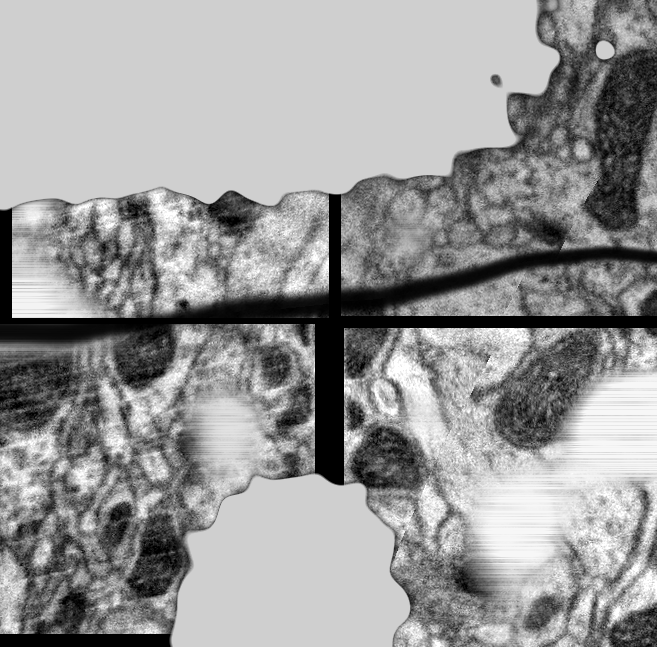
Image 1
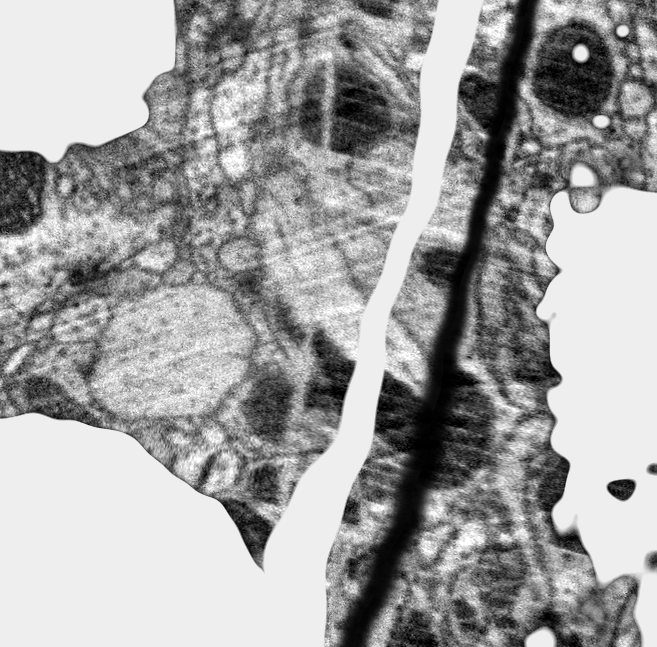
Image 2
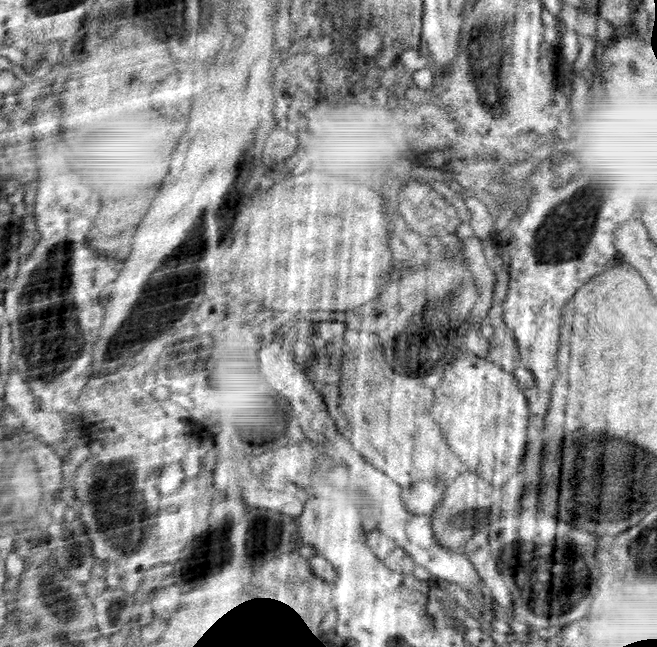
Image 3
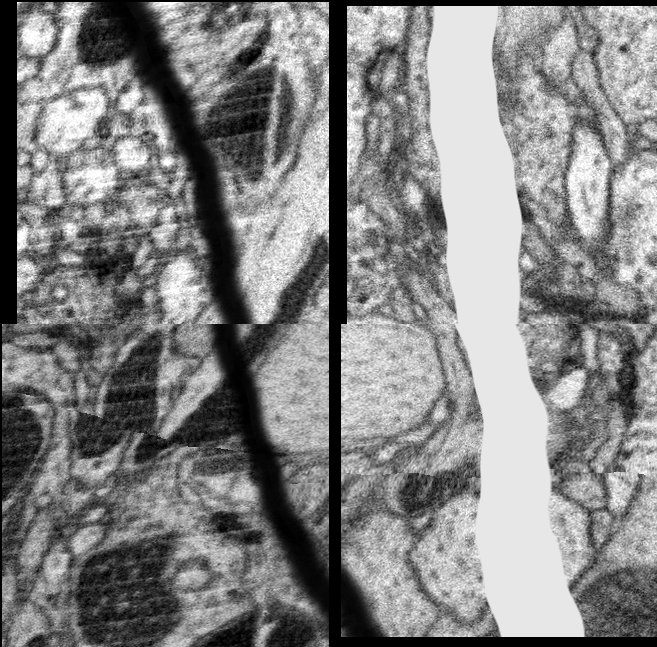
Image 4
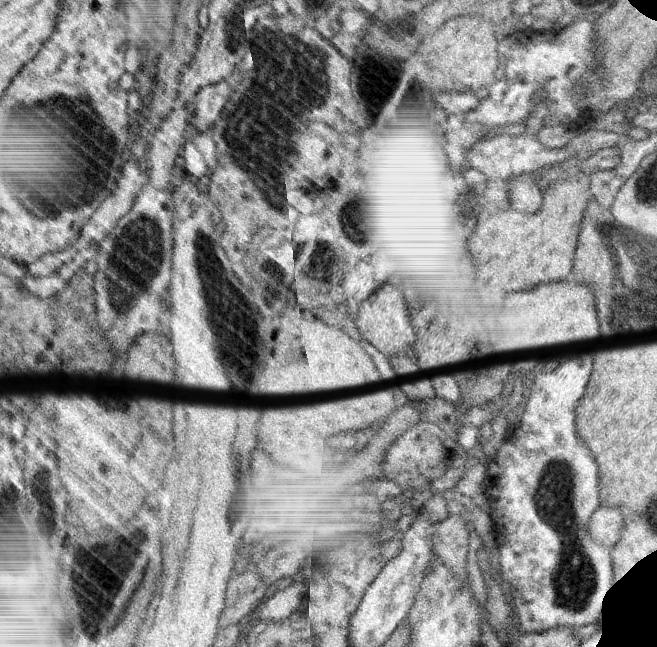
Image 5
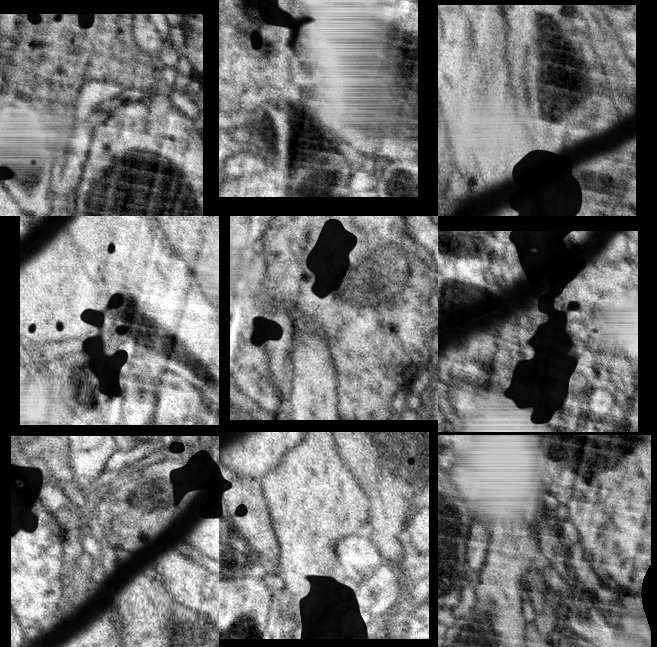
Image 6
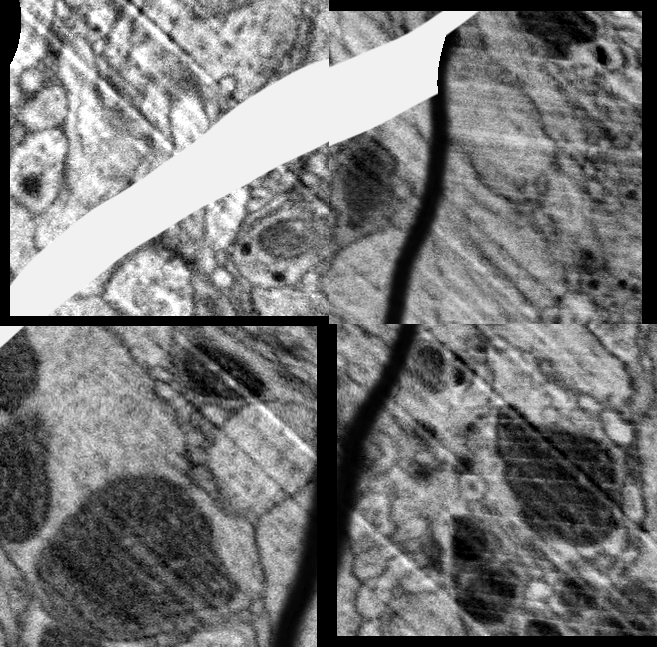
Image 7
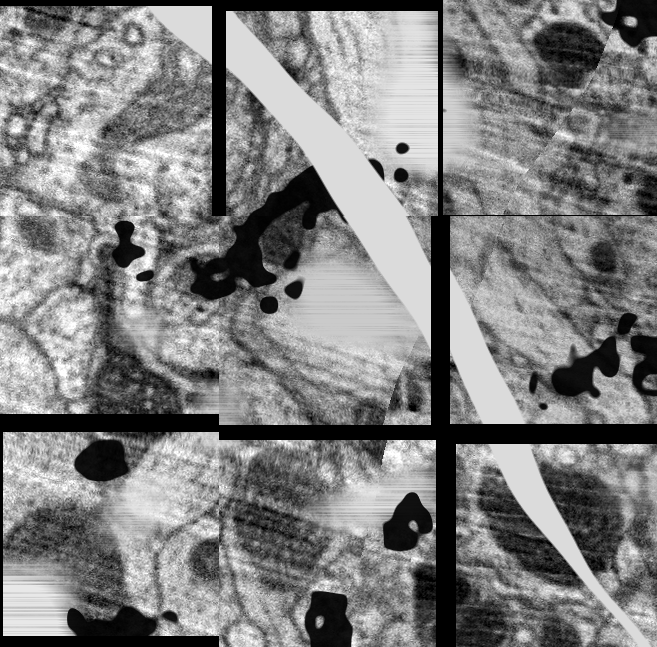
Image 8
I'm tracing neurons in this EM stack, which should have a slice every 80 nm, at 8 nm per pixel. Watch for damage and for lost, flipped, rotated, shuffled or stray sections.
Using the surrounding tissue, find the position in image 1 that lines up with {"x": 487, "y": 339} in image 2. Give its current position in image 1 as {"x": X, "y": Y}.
{"x": 151, "y": 298}

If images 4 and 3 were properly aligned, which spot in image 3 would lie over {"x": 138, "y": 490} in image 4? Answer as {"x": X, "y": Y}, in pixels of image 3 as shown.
{"x": 106, "y": 402}

